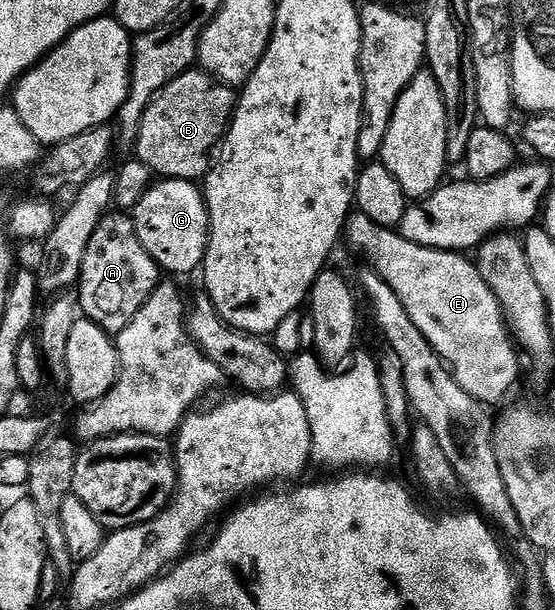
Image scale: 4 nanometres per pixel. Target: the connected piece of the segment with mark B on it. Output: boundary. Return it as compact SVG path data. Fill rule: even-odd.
M202 69L181 73L145 109L133 148L137 158L163 179L199 181L209 170L207 158L220 146L231 126L237 95L228 84Z

